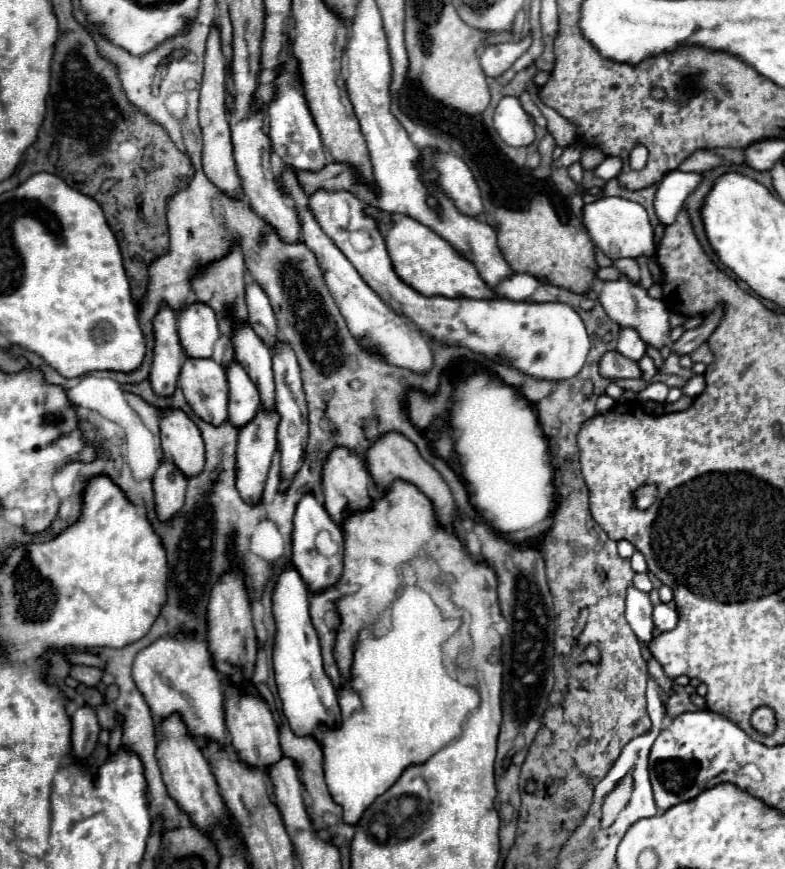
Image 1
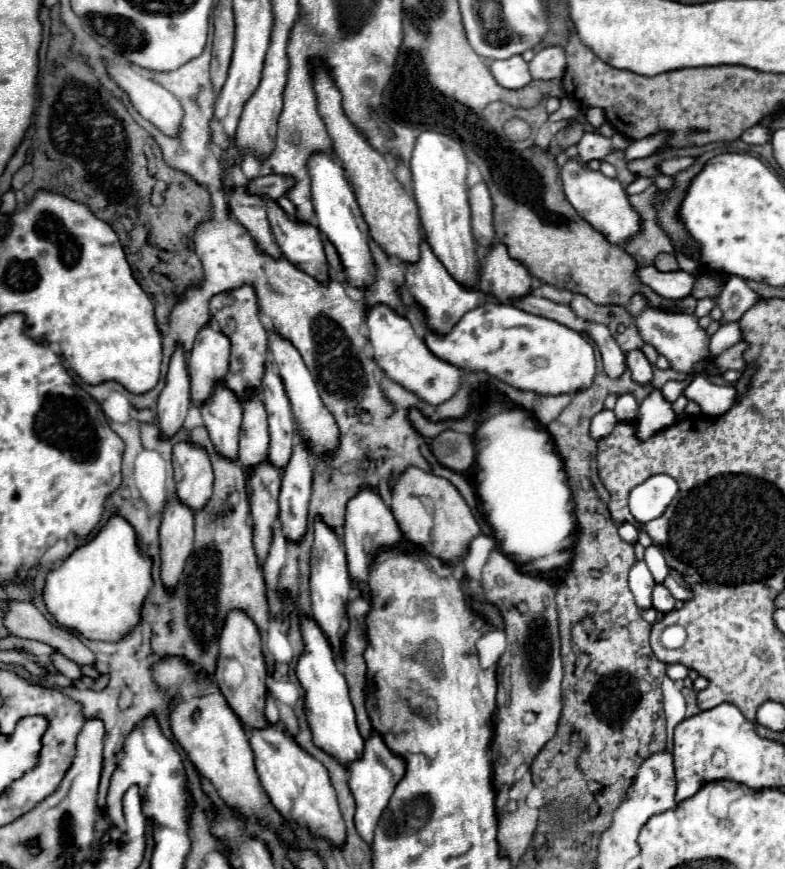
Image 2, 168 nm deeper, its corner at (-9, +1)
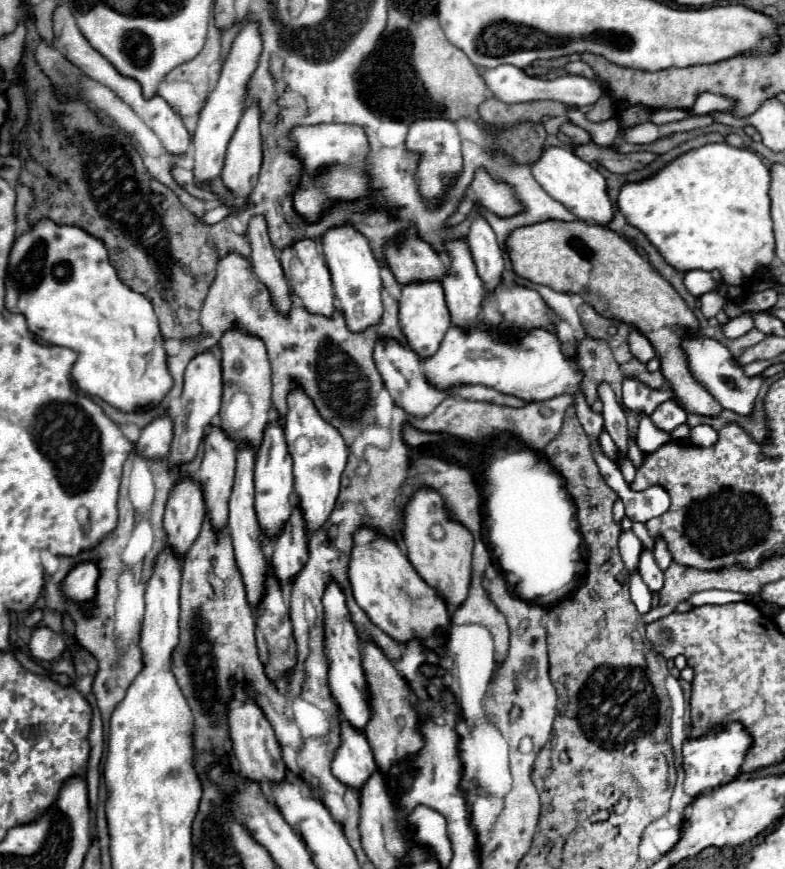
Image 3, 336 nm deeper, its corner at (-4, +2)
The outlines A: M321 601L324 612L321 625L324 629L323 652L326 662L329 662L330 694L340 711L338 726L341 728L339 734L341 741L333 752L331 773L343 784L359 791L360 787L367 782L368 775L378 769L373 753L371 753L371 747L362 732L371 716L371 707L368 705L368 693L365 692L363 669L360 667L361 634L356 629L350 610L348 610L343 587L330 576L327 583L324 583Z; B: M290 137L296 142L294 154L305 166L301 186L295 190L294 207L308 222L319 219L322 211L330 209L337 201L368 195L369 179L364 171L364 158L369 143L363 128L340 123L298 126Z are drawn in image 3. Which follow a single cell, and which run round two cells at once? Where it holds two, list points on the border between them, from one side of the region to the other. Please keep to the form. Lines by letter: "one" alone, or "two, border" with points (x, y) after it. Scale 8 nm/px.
A: two, border (339, 714), (343, 715), (361, 731)
B: one

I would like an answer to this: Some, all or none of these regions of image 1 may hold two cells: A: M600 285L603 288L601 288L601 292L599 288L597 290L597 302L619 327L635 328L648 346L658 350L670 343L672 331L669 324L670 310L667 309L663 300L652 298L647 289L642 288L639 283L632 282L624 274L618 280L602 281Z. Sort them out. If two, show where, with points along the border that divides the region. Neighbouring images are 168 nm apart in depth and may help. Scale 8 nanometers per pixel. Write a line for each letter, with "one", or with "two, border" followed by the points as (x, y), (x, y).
A: one

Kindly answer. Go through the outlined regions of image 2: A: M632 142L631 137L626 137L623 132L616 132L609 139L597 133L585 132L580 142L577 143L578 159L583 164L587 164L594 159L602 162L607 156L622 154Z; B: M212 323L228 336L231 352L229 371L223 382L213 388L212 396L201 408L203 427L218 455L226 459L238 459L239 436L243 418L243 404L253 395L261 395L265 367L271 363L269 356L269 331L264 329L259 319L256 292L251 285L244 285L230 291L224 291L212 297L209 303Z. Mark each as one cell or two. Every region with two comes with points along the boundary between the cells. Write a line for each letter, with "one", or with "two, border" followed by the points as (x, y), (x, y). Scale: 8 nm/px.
A: one
B: two, border (223, 382), (232, 393), (242, 404)

